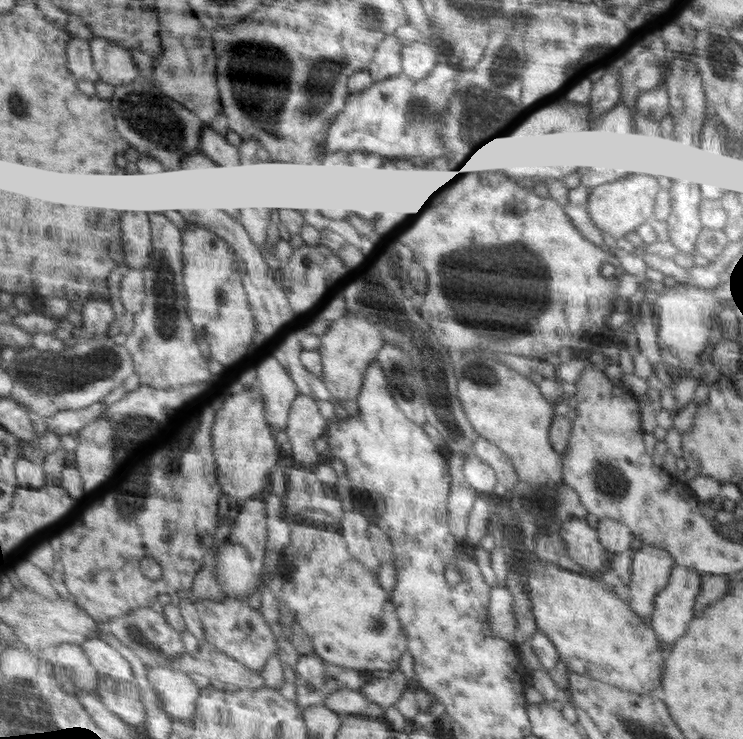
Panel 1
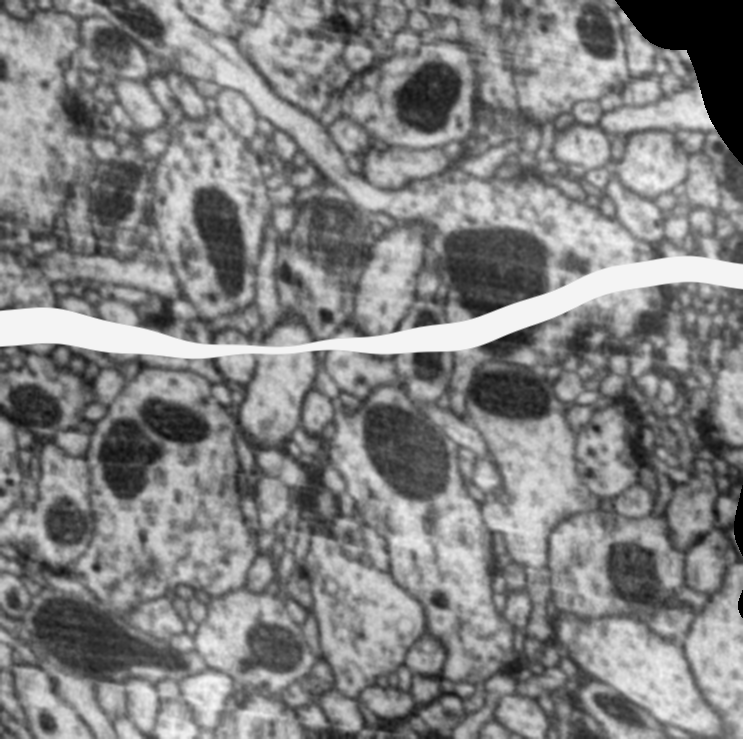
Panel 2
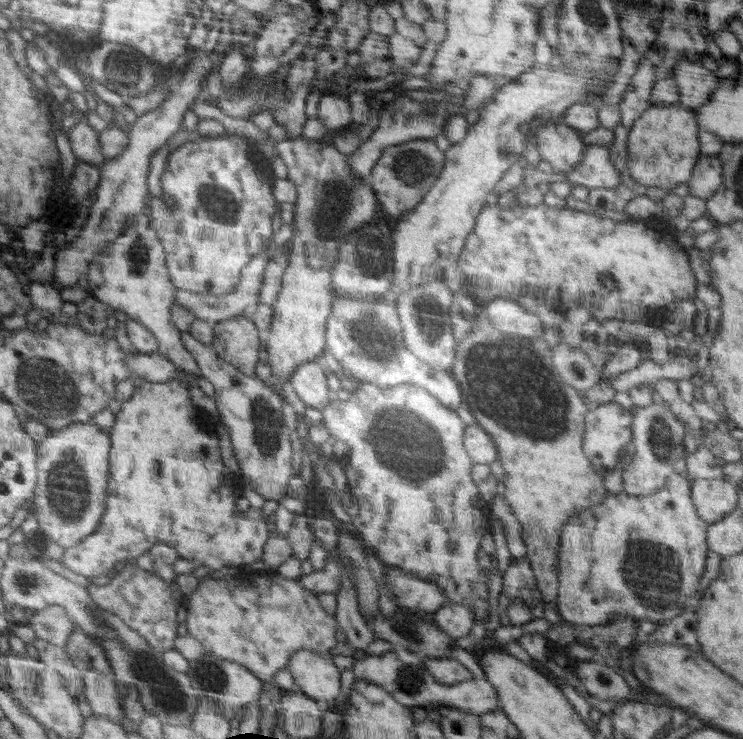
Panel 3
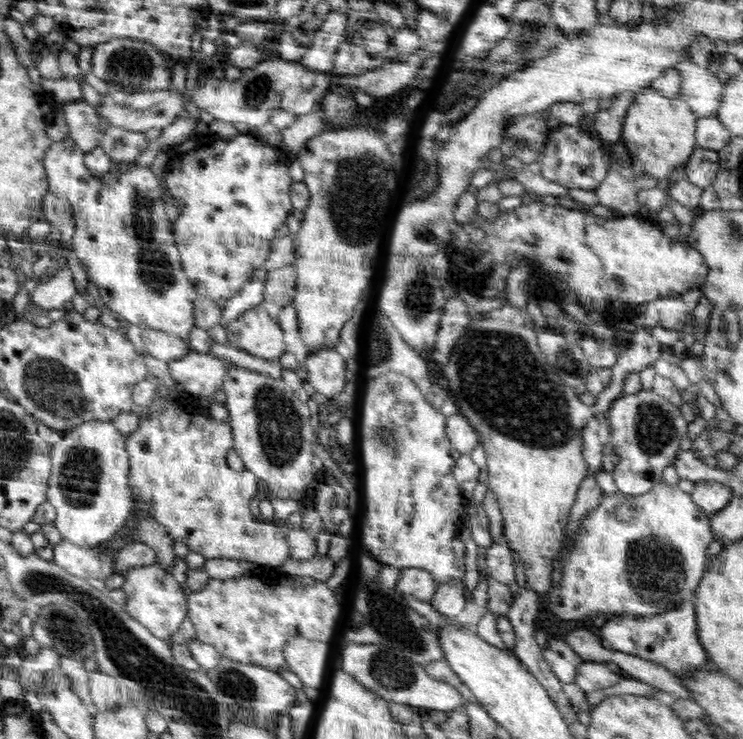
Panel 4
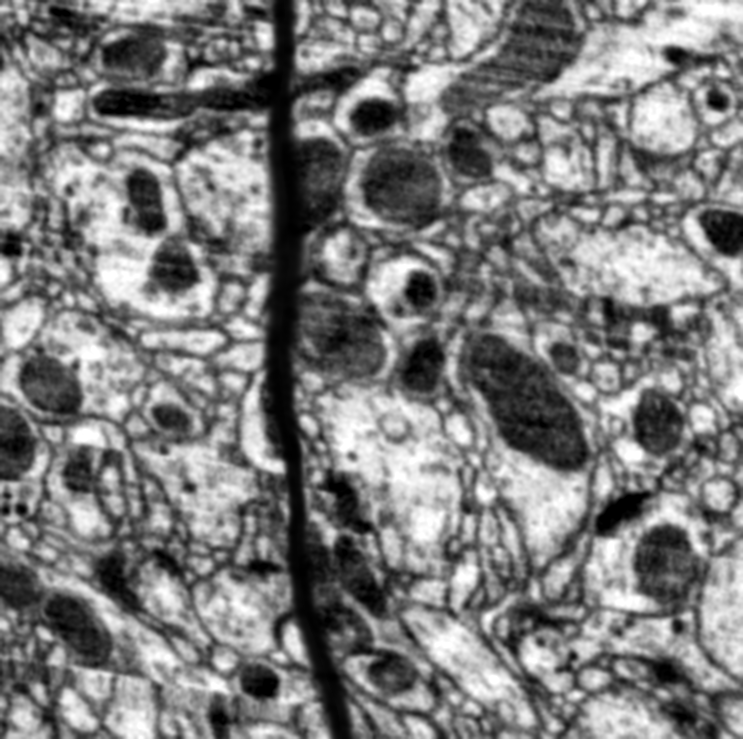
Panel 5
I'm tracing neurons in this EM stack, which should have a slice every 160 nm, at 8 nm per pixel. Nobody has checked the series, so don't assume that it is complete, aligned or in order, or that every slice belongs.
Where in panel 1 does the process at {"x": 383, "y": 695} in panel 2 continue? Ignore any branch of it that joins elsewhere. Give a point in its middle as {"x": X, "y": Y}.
{"x": 346, "y": 702}

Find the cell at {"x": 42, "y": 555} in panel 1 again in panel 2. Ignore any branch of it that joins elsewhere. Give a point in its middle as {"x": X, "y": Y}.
{"x": 56, "y": 531}

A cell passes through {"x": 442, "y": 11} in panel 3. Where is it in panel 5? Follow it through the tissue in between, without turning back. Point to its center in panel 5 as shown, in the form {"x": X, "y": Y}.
{"x": 393, "y": 4}

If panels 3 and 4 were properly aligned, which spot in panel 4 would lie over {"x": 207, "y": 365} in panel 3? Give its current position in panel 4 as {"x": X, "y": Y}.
{"x": 221, "y": 368}

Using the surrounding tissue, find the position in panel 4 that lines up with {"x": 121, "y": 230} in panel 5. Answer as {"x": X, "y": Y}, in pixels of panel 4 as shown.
{"x": 119, "y": 233}

